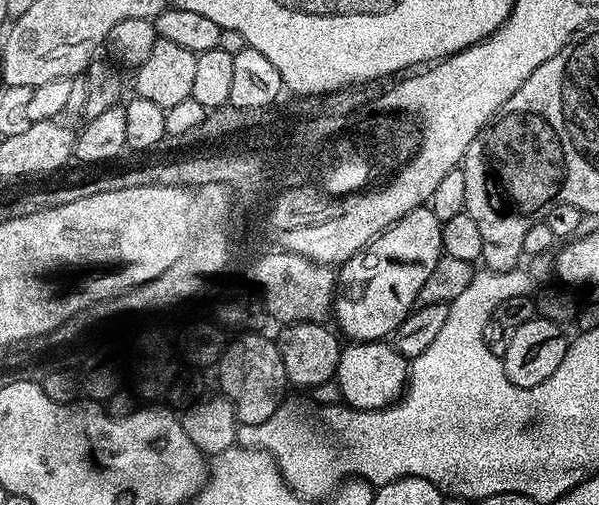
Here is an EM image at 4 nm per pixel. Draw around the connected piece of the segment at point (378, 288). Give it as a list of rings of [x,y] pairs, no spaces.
[[[428,205],[419,206],[340,267],[331,314],[337,317],[336,329],[345,333],[350,343],[388,339],[388,334],[392,335],[418,305],[419,288],[423,288],[431,268],[443,257],[441,223]]]

